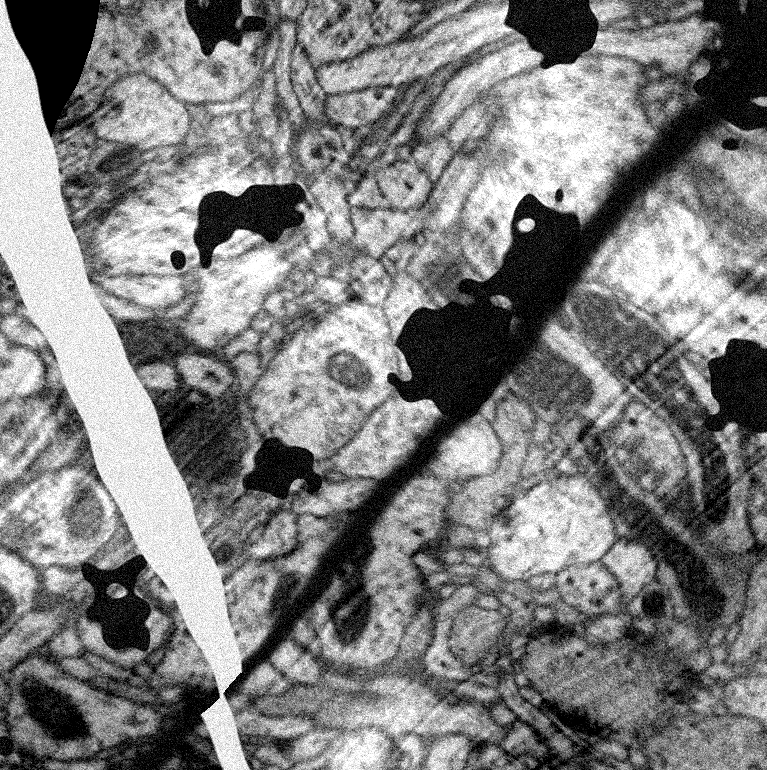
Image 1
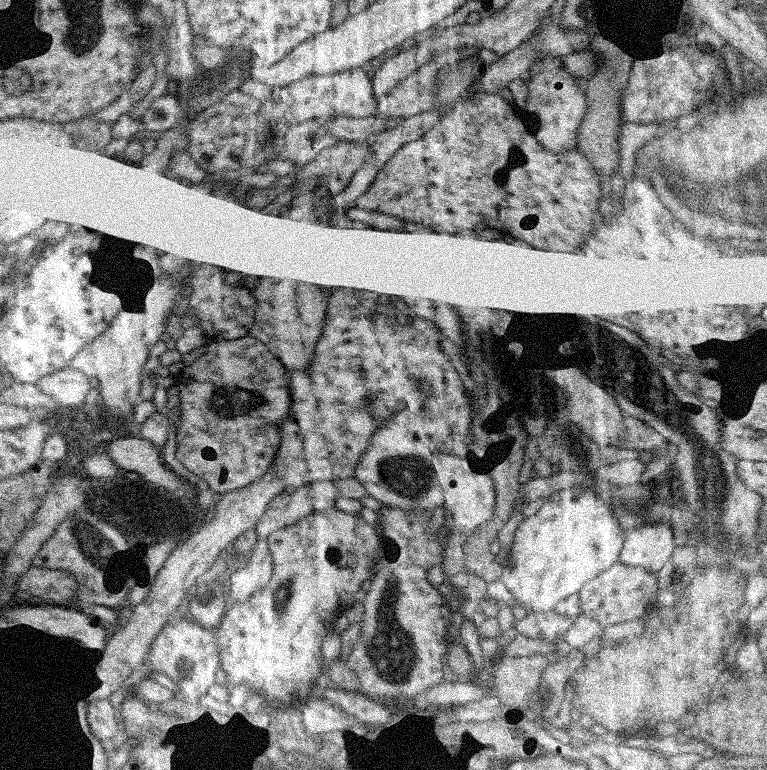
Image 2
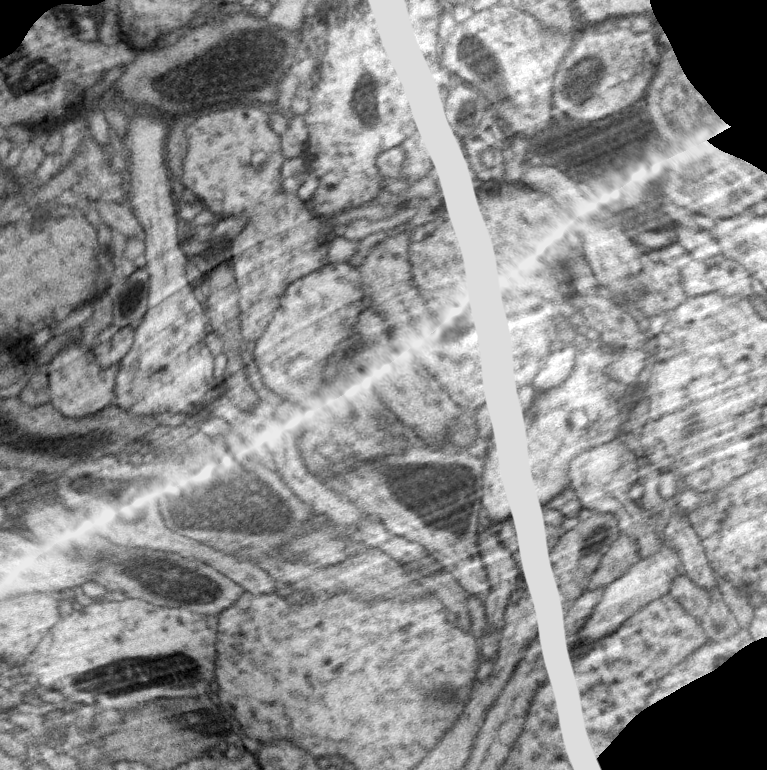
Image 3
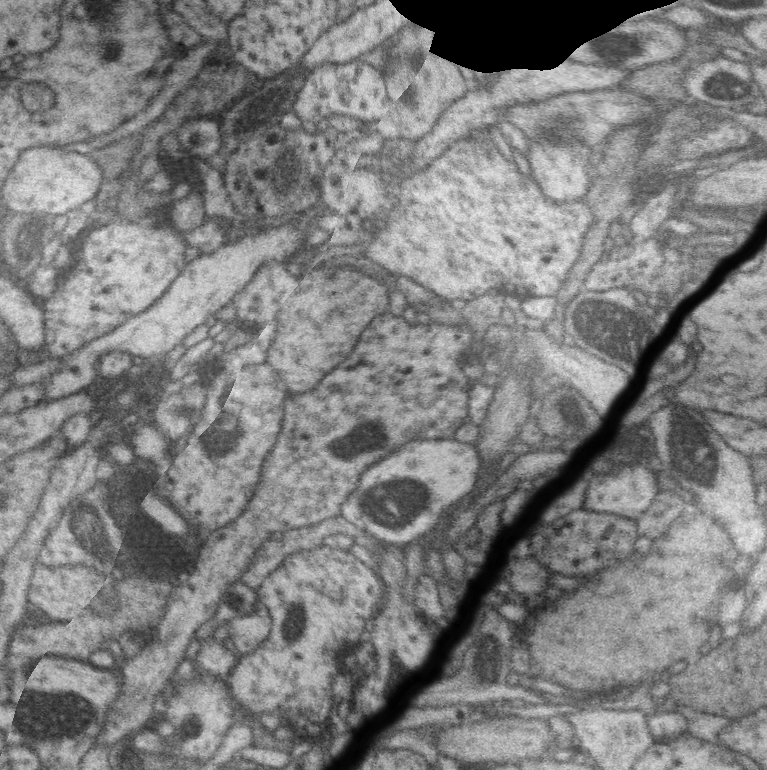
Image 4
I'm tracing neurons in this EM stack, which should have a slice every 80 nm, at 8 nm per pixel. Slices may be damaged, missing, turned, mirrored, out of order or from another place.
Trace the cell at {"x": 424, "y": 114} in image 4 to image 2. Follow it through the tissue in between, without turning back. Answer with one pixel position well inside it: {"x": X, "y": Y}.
{"x": 411, "y": 97}

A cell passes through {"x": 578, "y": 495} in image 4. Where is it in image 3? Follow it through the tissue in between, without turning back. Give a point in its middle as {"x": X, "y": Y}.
{"x": 168, "y": 361}

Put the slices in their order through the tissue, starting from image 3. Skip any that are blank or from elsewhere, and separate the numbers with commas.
3, 1, 2, 4

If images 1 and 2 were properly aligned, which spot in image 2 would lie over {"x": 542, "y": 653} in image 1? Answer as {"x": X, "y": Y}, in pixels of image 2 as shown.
{"x": 591, "y": 681}

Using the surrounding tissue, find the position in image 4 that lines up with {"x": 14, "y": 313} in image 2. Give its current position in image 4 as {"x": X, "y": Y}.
{"x": 65, "y": 283}

